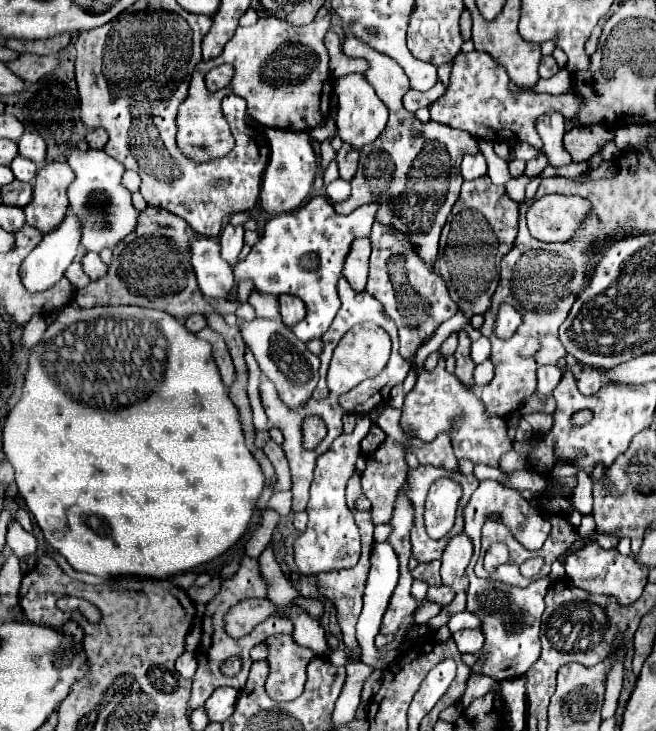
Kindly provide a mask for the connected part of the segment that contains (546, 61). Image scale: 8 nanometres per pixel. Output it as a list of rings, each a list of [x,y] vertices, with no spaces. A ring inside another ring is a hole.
[[[542,57],[542,61],[540,61],[540,77],[542,79],[548,79],[548,77],[552,77],[554,73],[558,71],[558,65],[556,65],[556,61],[554,61],[554,57]]]

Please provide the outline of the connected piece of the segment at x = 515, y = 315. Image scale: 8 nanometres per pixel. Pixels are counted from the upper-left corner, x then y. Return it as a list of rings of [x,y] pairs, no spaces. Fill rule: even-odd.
[[[502,305],[498,311],[498,319],[496,319],[496,335],[502,339],[508,339],[516,327],[520,325],[520,313],[512,307],[512,305]]]

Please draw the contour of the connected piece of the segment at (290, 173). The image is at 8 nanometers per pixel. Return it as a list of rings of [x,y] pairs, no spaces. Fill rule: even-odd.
[[[264,129],[264,133],[270,145],[270,161],[262,179],[260,205],[266,213],[274,215],[294,211],[308,197],[318,171],[318,157],[312,147],[312,137],[308,131],[286,131],[286,129]]]

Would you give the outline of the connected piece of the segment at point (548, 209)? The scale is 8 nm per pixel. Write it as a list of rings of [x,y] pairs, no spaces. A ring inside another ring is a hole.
[[[546,195],[532,203],[526,217],[528,229],[532,237],[546,243],[570,241],[590,215],[590,209],[590,203],[582,197]]]

